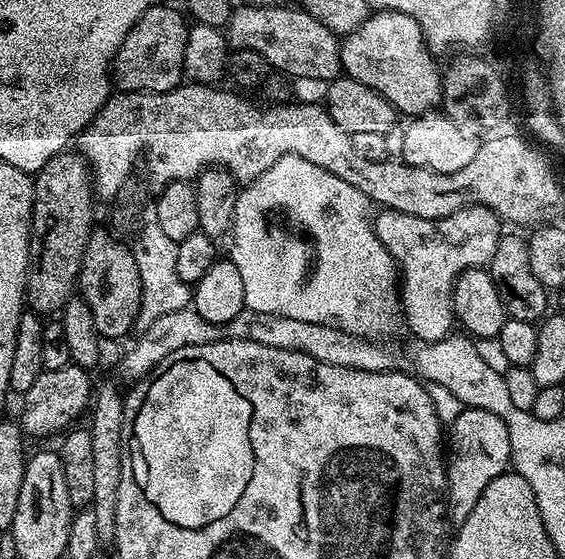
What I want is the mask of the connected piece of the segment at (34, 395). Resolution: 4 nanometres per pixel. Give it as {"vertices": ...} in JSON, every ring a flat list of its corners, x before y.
{"vertices":[[71,363,62,366,62,370,44,370,38,374,34,386,22,393,24,405,20,408,18,423,24,430,25,437,56,436,68,432,77,423,80,415,89,411,93,403,94,383,90,377,89,369,79,368]]}

